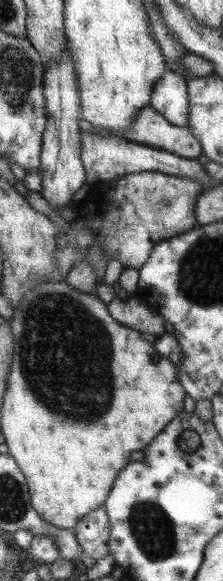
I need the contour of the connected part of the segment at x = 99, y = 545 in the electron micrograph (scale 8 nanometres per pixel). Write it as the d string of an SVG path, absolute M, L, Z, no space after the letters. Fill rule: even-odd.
M103 506L80 518L72 530L82 551L94 561L109 554L109 525Z

